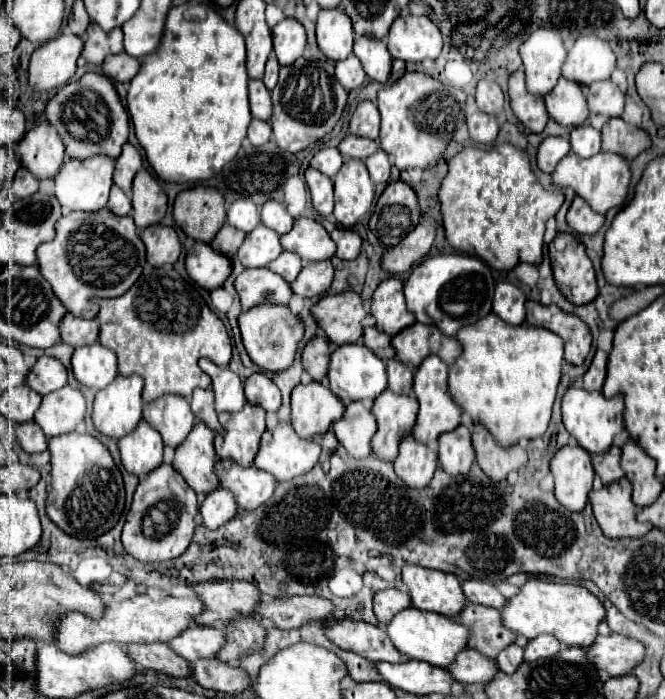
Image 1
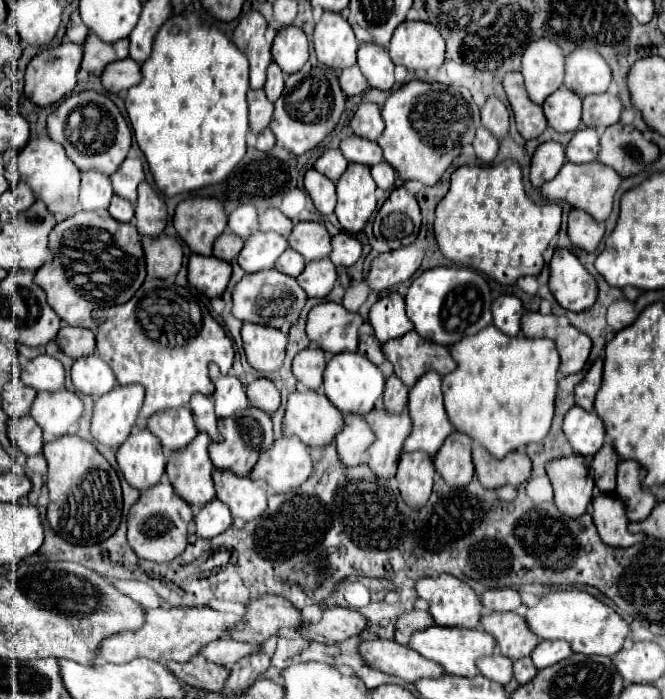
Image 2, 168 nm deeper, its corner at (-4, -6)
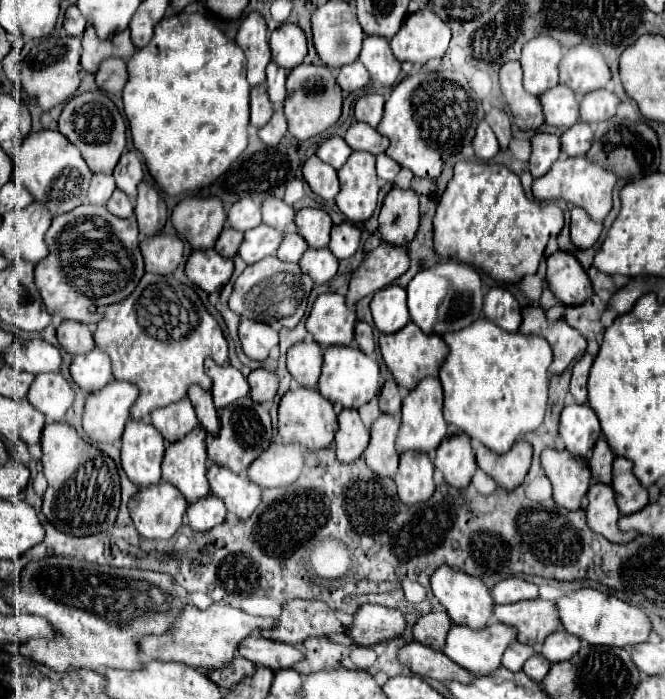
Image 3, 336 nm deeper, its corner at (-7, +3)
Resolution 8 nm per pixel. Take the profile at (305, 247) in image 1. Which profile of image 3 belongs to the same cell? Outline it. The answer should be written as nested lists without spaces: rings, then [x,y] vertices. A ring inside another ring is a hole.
[[[303,208],[295,216],[295,224],[297,224],[297,234],[307,240],[309,248],[327,248],[329,230],[333,224],[325,210]]]

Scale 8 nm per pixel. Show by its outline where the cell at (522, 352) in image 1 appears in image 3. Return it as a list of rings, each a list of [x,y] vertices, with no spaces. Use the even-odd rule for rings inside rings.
[[[479,318],[467,330],[445,334],[449,358],[439,370],[445,392],[443,416],[449,424],[479,440],[489,450],[503,454],[519,436],[543,424],[549,398],[551,346],[545,338],[499,330],[491,320]]]

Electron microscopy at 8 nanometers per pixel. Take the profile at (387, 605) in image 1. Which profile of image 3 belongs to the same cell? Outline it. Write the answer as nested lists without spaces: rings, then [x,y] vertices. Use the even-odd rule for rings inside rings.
[[[433,610],[415,622],[413,638],[425,646],[441,650],[449,626],[451,626],[451,618],[443,610]]]

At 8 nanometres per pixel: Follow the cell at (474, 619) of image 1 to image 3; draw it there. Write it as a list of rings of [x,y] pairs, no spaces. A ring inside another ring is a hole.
[[[523,600],[507,606],[495,606],[495,618],[517,630],[517,640],[539,648],[543,640],[561,628],[555,604],[547,600]]]

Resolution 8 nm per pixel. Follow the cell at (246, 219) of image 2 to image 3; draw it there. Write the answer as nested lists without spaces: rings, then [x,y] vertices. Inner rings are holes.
[[[249,196],[239,198],[227,212],[229,216],[229,224],[235,230],[251,230],[255,226],[261,224],[261,206],[257,202],[253,202]]]

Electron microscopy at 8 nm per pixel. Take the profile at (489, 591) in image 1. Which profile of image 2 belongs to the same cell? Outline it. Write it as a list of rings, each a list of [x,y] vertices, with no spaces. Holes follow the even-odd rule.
[[[492,589],[482,595],[486,611],[516,611],[522,605],[522,597],[516,589]]]

